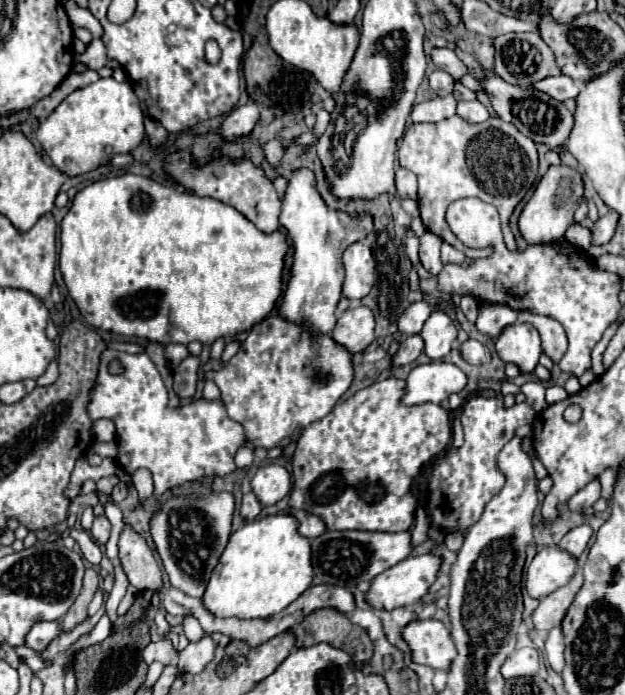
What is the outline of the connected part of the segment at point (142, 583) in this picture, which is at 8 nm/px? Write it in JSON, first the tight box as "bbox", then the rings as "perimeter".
{"bbox":[119,525,163,591],"perimeter":[[[125,525],[119,539],[119,559],[133,587],[137,587],[139,591],[161,589],[163,581],[159,563],[155,561],[145,539],[139,537],[129,525]]]}

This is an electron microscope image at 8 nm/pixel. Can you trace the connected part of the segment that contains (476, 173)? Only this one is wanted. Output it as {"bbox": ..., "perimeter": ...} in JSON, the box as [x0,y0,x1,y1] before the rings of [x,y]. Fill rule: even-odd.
{"bbox":[399,115,537,261],"perimeter":[[[459,115],[439,123],[415,123],[411,129],[407,129],[399,145],[399,163],[401,167],[413,171],[419,179],[419,209],[427,231],[439,235],[443,241],[463,251],[473,261],[489,257],[493,252],[492,247],[465,249],[465,245],[461,245],[445,225],[445,209],[451,201],[461,197],[479,197],[481,201],[497,207],[505,245],[509,251],[517,249],[507,221],[517,203],[535,183],[537,147],[533,141],[529,141],[529,137],[517,133],[513,125],[501,121],[499,117],[491,117],[479,125],[469,125]]]}

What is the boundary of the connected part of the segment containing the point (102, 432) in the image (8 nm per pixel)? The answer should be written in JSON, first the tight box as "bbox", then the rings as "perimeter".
{"bbox":[91,419,115,441],"perimeter":[[[97,419],[93,421],[91,435],[95,441],[113,441],[115,439],[115,425],[111,419]]]}

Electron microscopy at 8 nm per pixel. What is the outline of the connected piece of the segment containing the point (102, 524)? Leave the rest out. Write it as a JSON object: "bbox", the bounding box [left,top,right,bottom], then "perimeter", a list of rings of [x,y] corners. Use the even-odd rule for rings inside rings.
{"bbox":[91,517,111,545],"perimeter":[[[95,517],[93,527],[91,527],[91,535],[99,545],[105,545],[111,533],[111,523],[107,521],[107,517]]]}

